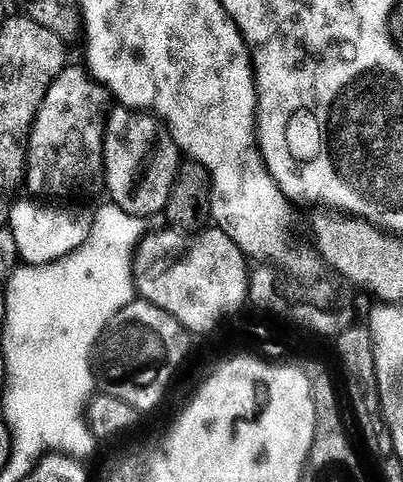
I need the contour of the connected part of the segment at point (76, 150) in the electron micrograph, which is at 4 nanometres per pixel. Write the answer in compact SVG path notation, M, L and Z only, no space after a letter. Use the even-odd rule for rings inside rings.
M69 64L61 76L53 80L37 112L27 145L25 183L32 190L32 195L44 194L43 198L47 200L67 200L63 198L95 194L104 189L109 177L105 172L109 91L82 65L79 66Z

